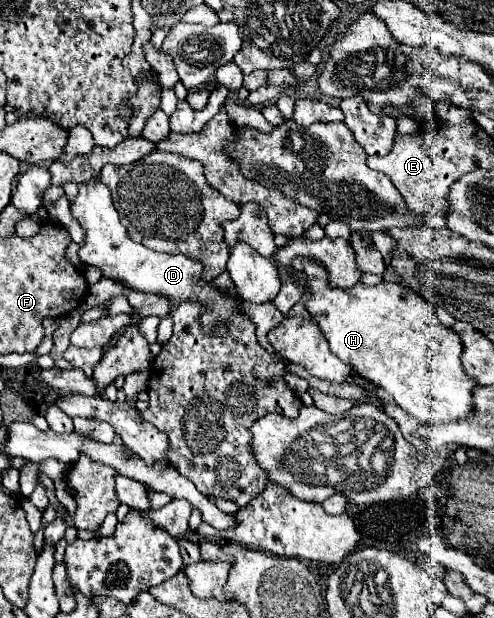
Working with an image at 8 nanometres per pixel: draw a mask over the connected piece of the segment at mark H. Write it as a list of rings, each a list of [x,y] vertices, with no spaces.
[[[304,257],[294,259],[288,269],[280,269],[280,277],[286,281],[298,271],[306,275],[298,283],[312,291],[306,307],[328,339],[332,353],[350,363],[360,377],[382,387],[404,411],[422,423],[464,421],[476,411],[472,391],[478,381],[464,373],[460,359],[462,341],[452,327],[436,319],[434,307],[422,295],[384,281],[374,287],[362,283],[352,289],[330,287],[326,271]]]

